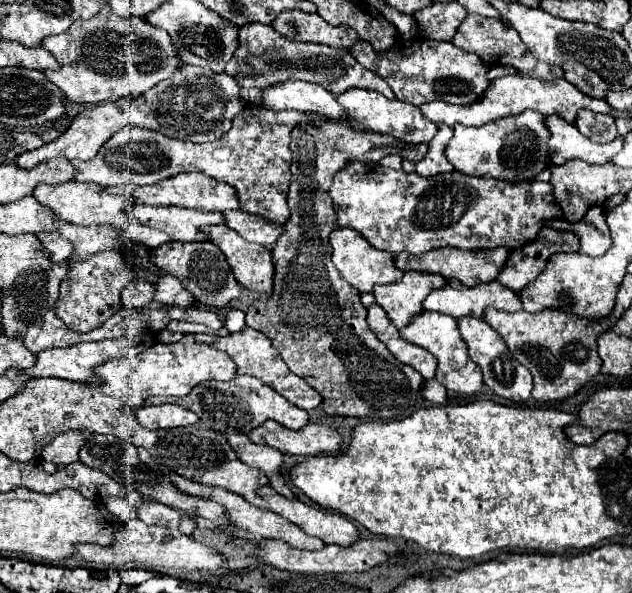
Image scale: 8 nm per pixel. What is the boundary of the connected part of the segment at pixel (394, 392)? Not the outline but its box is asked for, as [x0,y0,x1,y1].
[246,115,428,421]

